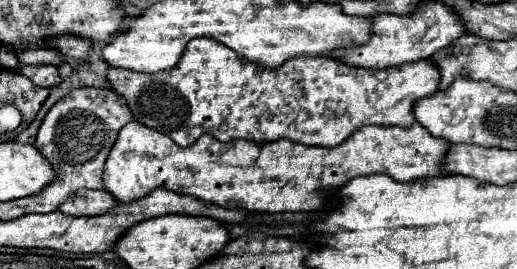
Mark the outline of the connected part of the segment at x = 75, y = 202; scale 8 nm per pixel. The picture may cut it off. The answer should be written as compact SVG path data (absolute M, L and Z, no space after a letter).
M81 190L61 204L59 212L67 216L99 216L117 206L117 200L107 190Z

